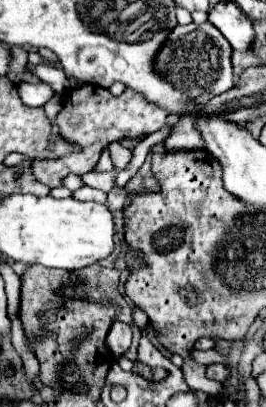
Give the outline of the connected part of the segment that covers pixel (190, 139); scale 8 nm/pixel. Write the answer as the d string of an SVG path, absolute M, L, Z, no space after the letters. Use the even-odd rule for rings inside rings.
M188 117L180 119L172 131L172 135L164 141L166 149L204 149L204 143L200 141L200 133L196 133L196 127L192 125L192 121L188 121Z

